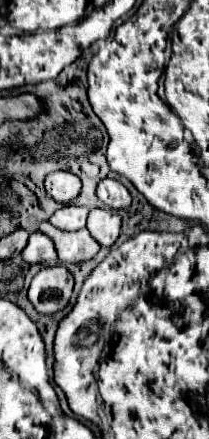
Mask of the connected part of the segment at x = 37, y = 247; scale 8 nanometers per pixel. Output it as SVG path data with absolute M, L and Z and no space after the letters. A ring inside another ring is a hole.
M34 231L30 235L28 245L22 251L22 259L30 265L56 265L58 261L52 239L40 231Z

